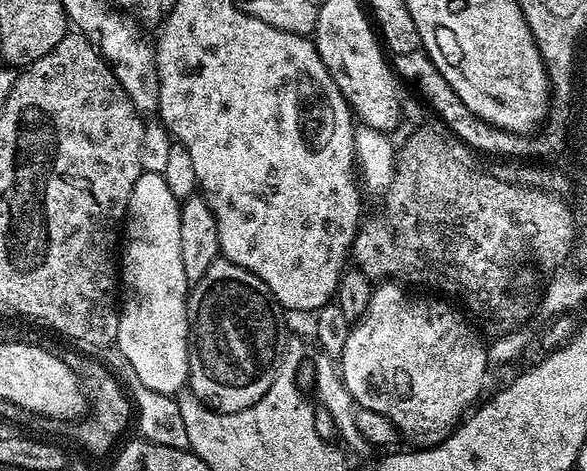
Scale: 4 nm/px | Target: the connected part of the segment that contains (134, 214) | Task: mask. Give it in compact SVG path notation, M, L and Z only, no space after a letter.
M144 172L127 201L125 219L125 242L127 247L121 250L121 286L127 289L127 299L122 299L119 316L119 336L117 347L123 353L123 362L133 367L141 384L158 394L178 395L189 382L189 364L191 351L187 332L187 295L189 283L185 276L185 267L181 264L181 212L180 199L169 192L162 173Z

